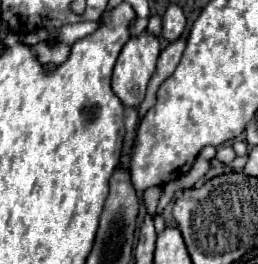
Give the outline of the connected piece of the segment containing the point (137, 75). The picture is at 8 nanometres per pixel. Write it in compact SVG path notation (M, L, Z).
M148 30L124 44L112 72L112 90L124 106L138 106L140 100L144 100L146 84L156 70L158 54L158 38Z

